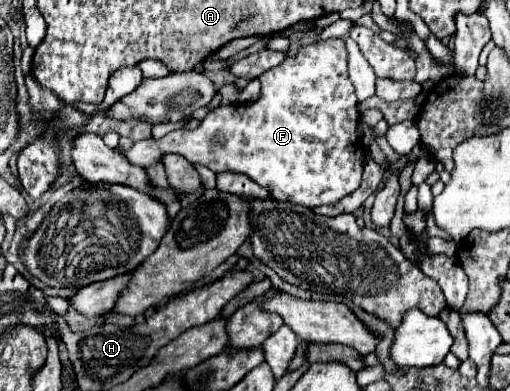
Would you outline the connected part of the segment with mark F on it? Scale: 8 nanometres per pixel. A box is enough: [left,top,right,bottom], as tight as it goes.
[118,40,366,208]

